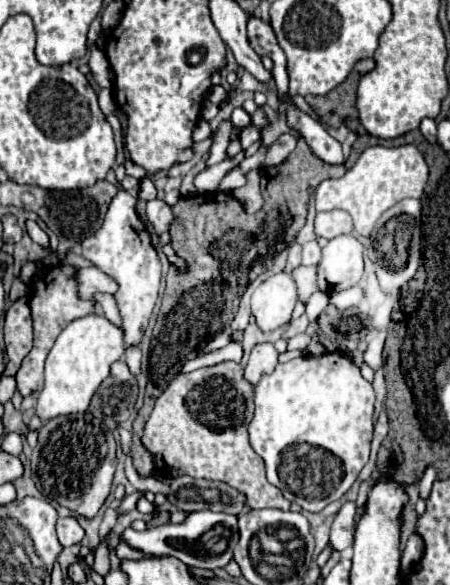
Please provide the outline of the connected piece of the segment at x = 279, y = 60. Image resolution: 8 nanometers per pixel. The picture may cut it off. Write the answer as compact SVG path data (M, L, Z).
M248 17L248 41L260 57L268 55L274 61L274 79L278 85L278 95L282 99L288 91L288 73L286 73L284 51L276 41L272 25L264 23L260 17Z

